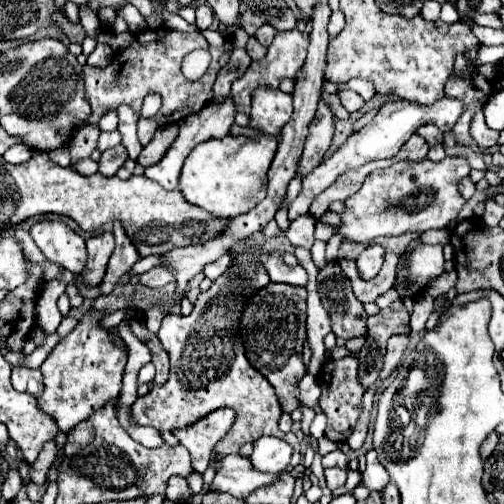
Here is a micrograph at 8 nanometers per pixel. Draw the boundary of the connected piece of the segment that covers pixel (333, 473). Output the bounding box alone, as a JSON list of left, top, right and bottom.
[325,467,347,491]

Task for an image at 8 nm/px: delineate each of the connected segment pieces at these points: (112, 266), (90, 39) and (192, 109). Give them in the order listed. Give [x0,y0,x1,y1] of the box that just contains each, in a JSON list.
[[99,225,139,295],[81,5,101,55],[77,27,233,145]]

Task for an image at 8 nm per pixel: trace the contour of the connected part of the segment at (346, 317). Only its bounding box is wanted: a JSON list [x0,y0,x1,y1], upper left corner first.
[317,261,367,339]

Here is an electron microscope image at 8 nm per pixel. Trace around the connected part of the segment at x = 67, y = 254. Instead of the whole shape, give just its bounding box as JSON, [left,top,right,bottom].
[31,221,87,273]

